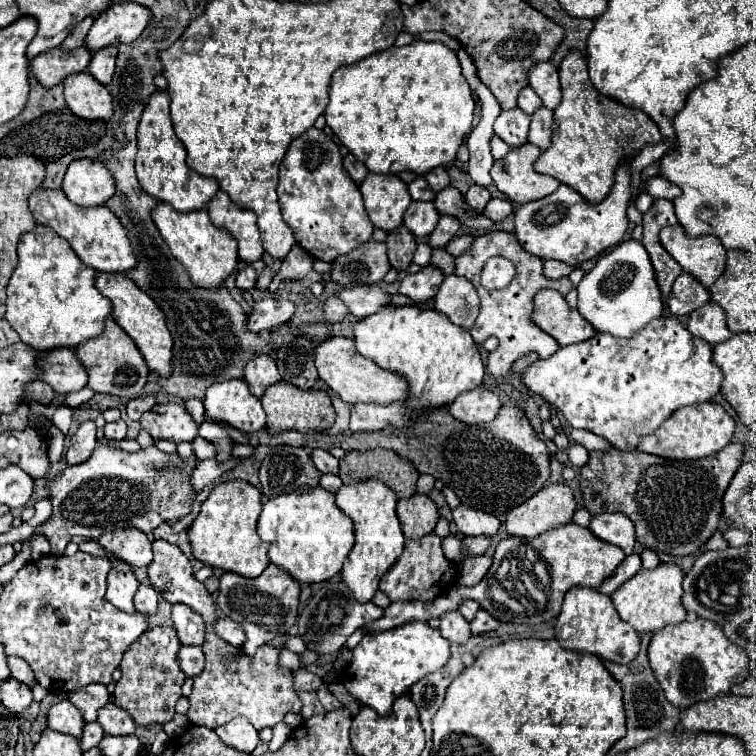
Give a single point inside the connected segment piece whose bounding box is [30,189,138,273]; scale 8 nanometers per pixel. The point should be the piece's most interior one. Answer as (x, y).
(95, 234)

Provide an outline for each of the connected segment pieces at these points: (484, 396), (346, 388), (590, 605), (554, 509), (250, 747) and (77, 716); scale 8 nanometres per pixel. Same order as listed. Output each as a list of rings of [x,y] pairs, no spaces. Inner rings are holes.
[[[476,387],[472,391],[458,395],[456,401],[448,409],[458,421],[474,425],[474,423],[492,421],[496,417],[496,413],[500,411],[500,407],[502,407],[502,403],[496,393],[492,393],[484,387]]]
[[[336,337],[316,345],[314,361],[316,361],[318,377],[346,403],[352,403],[352,405],[354,403],[394,403],[394,401],[406,399],[406,391],[408,391],[406,383],[402,383],[398,375],[390,371],[382,371],[370,359],[362,357],[354,347],[354,339]]]
[[[574,587],[570,593],[566,593],[562,611],[554,625],[554,633],[564,649],[576,651],[580,655],[596,655],[598,659],[614,661],[618,665],[626,665],[638,655],[640,635],[636,635],[630,625],[618,617],[612,599],[598,593],[596,589]]]
[[[548,485],[508,513],[506,529],[516,537],[536,537],[546,529],[572,521],[576,501],[566,485]]]
[[[234,717],[232,721],[216,727],[214,733],[220,737],[222,743],[226,743],[238,751],[244,751],[244,753],[252,753],[260,741],[258,731],[250,725],[250,721],[246,717]]]
[[[68,699],[58,705],[52,705],[48,711],[48,727],[54,731],[80,739],[84,725],[86,725],[86,721],[84,721],[82,713]]]

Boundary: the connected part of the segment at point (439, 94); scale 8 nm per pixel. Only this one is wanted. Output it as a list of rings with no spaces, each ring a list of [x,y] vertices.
[[[416,39],[406,47],[390,47],[358,63],[336,69],[330,81],[328,99],[324,111],[326,125],[372,173],[412,171],[424,175],[434,167],[452,163],[474,119],[472,89],[462,75],[456,53],[440,41]]]

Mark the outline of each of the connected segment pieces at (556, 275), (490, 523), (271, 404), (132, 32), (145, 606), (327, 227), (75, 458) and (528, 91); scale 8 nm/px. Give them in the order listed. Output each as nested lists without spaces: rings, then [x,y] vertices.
[[[544,261],[544,277],[548,279],[560,279],[560,277],[568,277],[572,273],[570,265],[562,265],[558,261]]]
[[[458,505],[454,509],[454,523],[464,535],[494,535],[500,529],[500,521],[494,515],[474,511],[466,505]]]
[[[284,381],[272,385],[266,389],[266,393],[260,397],[262,407],[268,415],[266,429],[270,435],[282,433],[282,431],[300,431],[300,433],[322,433],[334,425],[334,407],[330,403],[328,393],[324,391],[302,391],[294,389],[292,385],[286,385]]]
[[[112,3],[104,9],[86,35],[86,47],[96,53],[108,45],[132,43],[150,21],[150,11],[138,3]]]
[[[138,585],[138,591],[134,595],[134,605],[142,613],[150,613],[150,617],[156,615],[156,605],[158,605],[158,593],[154,591],[152,585]]]
[[[310,127],[288,147],[280,163],[278,199],[296,243],[320,261],[334,261],[334,257],[346,255],[372,239],[374,225],[364,209],[362,193],[342,167],[338,145],[316,127]]]
[[[84,421],[70,439],[70,447],[66,453],[68,465],[78,465],[80,461],[86,461],[94,451],[94,447],[96,447],[96,425],[94,421]]]
[[[532,87],[522,89],[522,93],[518,95],[518,107],[520,107],[524,113],[528,113],[528,115],[532,115],[540,105],[542,105],[542,101],[540,101],[540,97],[534,93]]]

